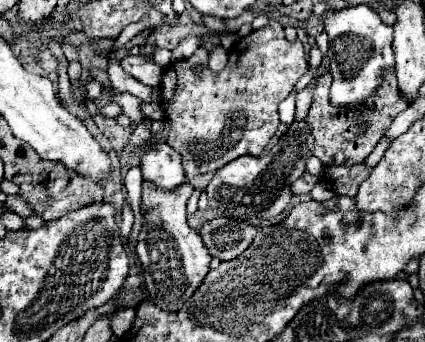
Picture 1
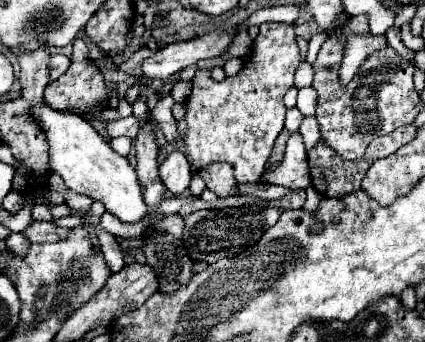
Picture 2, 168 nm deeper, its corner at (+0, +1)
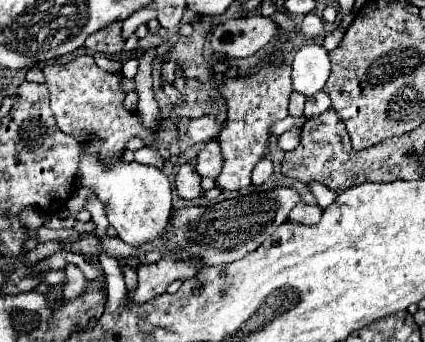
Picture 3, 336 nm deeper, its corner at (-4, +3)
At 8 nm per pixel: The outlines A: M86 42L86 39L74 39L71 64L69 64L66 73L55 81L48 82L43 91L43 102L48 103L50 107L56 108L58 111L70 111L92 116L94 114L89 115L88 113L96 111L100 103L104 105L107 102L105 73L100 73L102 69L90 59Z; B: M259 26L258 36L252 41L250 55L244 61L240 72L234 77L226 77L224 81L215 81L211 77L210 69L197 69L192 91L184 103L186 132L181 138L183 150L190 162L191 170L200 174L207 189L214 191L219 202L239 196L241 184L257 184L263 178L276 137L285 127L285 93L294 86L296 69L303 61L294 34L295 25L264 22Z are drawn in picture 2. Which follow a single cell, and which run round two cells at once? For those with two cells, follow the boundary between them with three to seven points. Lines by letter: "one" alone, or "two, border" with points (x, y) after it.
A: one
B: two, border (198, 172), (212, 163), (225, 161), (234, 170), (235, 179), (239, 185)

